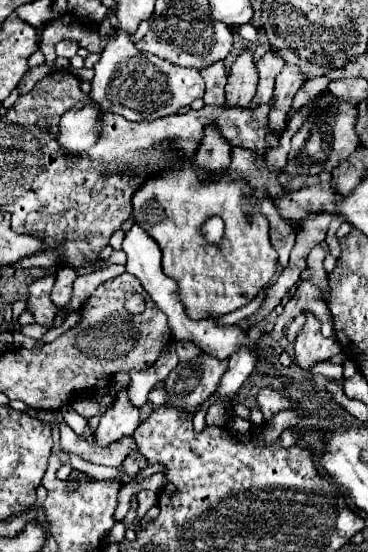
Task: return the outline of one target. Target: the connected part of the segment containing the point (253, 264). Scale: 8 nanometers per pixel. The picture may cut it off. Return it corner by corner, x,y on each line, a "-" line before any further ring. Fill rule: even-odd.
194,156
188,164
180,164
180,168
168,168
168,172
158,172
156,176
148,176
144,186
140,186
132,196
132,216
136,222
158,242
162,250
162,268
164,274
174,278
180,286
180,300
188,310
190,318
204,316
222,316
238,310
248,304
274,276
276,272
276,250
268,240
268,220
258,212
258,198
250,184
242,184
242,180
234,180
230,172
224,176
200,176
202,172
194,168
-
244,204
250,204
254,212
248,216
244,212
-
220,216
224,220
224,240
220,244
208,244
202,234
204,220

